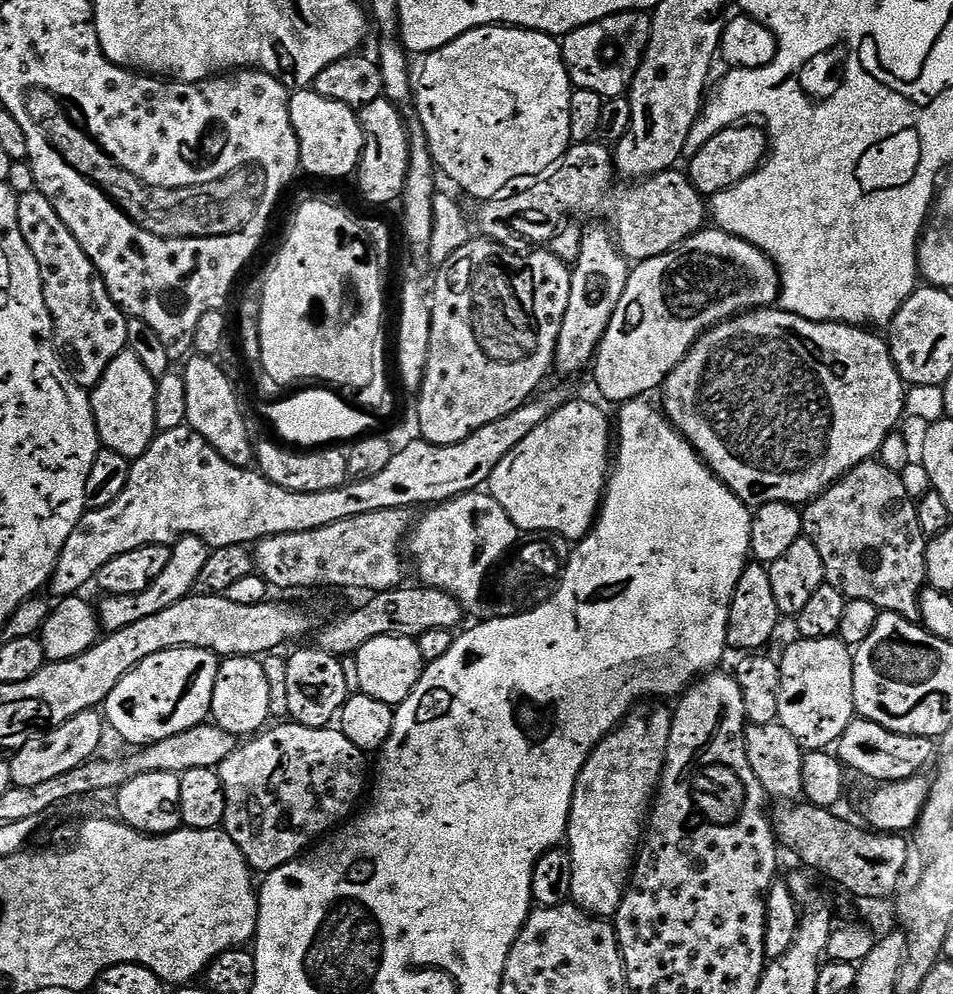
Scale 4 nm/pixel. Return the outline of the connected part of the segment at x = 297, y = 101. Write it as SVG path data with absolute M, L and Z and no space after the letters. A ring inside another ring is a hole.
M296 90L289 95L290 118L298 134L300 168L324 180L340 180L357 171L364 153L364 128L357 109L330 98L322 98L314 90Z

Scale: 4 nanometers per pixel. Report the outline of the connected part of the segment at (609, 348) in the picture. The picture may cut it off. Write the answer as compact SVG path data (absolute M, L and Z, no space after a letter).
M715 226L705 227L666 254L641 260L629 271L622 302L618 302L618 310L614 310L610 326L596 351L596 388L616 406L647 397L647 392L655 388L657 391L663 385L682 358L686 358L698 337L709 328L742 312L773 307L779 299L780 272L765 252Z

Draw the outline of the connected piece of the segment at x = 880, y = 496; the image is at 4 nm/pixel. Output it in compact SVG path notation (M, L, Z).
M873 458L862 462L858 466L854 466L854 470L850 470L836 484L831 484L829 488L811 500L810 503L803 505L802 515L804 517L804 536L810 542L814 542L814 546L818 546L818 554L822 554L822 566L824 567L824 578L826 583L838 589L842 595L848 600L861 600L862 602L874 602L874 606L879 608L881 612L896 612L902 618L906 618L912 624L920 624L920 591L926 587L928 575L926 574L926 550L928 549L928 540L924 535L922 526L918 522L918 504L912 499L910 494L906 492L903 485L901 473L890 470L880 462L879 459Z

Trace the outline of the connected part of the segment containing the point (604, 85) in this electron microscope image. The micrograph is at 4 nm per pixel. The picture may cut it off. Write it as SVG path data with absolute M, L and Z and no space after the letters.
M619 12L568 33L563 37L562 47L564 49L564 65L568 67L573 85L576 88L594 90L594 94L605 98L625 95L631 89L634 74L642 62L644 51L648 49L651 33L652 18L651 15L644 12Z

